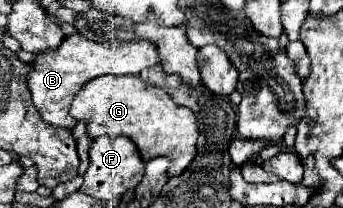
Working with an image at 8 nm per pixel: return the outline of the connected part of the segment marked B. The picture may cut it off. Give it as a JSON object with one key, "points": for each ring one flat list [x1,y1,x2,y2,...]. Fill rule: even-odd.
{"points":[[80,34,66,36,60,48,56,50,44,50,38,52,36,58,30,62,28,70,28,88,32,92,32,102,38,108,40,116,50,124,58,128,68,128,72,130,76,126,76,120,68,114,70,102,78,88,88,82,90,78,104,76,104,74,116,74,116,76,126,76,126,74,140,74,144,68,160,64,158,50,152,42,92,42,86,40]]}

